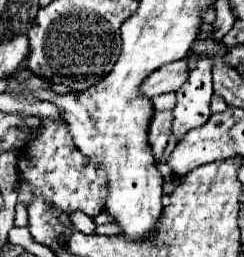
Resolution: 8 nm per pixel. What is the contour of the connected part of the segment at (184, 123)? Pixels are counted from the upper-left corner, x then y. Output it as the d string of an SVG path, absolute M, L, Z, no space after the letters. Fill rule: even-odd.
M199 55L195 69L189 69L187 81L175 91L177 105L173 109L173 133L177 139L193 127L201 127L211 117L211 67L213 59L209 55Z

